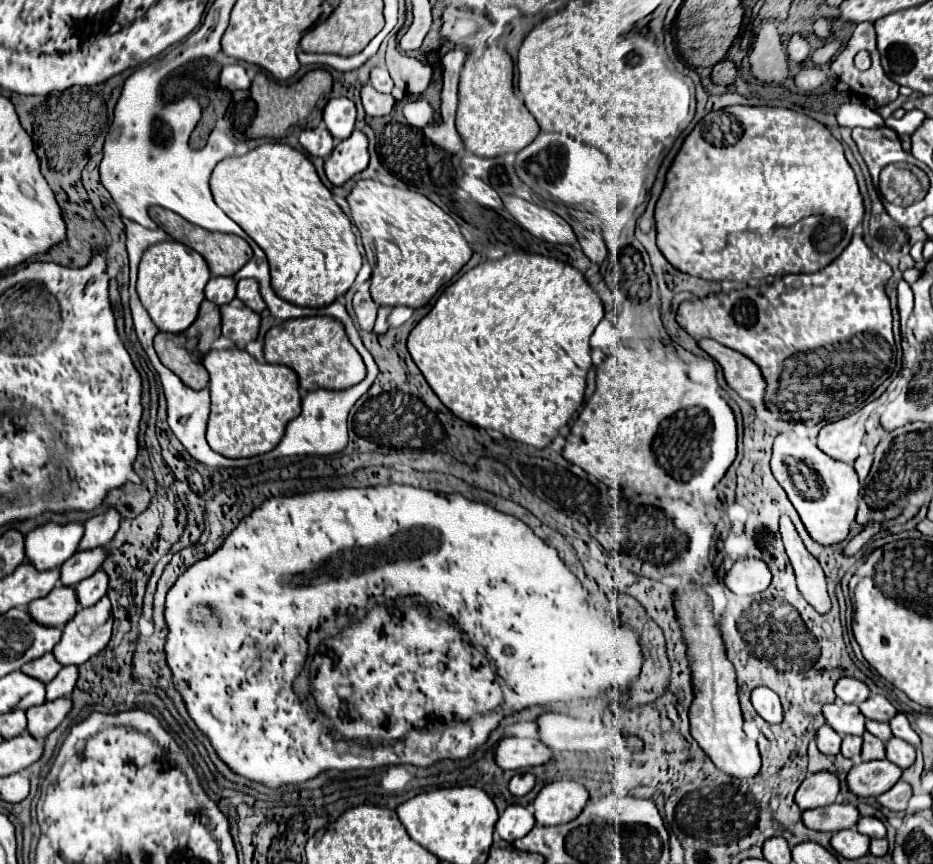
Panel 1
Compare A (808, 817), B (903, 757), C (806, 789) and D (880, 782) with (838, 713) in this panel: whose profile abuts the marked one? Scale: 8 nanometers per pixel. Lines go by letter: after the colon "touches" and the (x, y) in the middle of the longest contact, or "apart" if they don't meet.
A: apart
B: apart
C: apart
D: apart

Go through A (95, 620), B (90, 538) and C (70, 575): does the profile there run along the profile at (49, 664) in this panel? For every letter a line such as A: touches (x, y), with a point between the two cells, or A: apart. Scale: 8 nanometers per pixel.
A: touches (56, 659)
B: apart
C: apart

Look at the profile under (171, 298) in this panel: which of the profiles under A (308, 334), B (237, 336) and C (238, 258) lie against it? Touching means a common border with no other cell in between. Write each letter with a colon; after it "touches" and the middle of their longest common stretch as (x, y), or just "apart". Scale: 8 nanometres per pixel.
A: apart
B: apart
C: touches (195, 252)

